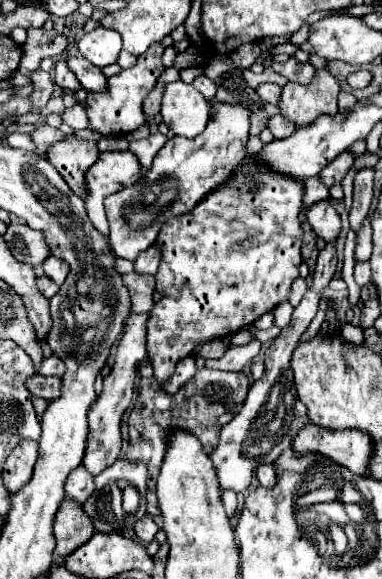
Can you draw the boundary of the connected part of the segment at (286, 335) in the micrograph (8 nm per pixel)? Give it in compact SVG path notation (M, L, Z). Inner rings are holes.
M329 242L323 250L319 250L319 258L315 264L313 274L313 286L307 290L299 306L293 310L291 324L281 330L279 338L267 348L265 352L265 374L261 380L257 380L247 400L243 402L241 410L221 428L221 440L215 452L209 454L213 460L213 466L217 468L217 476L221 482L221 490L231 488L235 492L245 492L251 484L253 470L265 462L273 464L283 450L291 446L291 440L297 436L297 432L309 424L305 404L299 400L295 382L293 382L293 370L291 370L291 354L299 342L299 336L307 330L311 320L315 318L319 310L319 298L321 290L329 284L337 268L337 254L335 254L335 242Z

